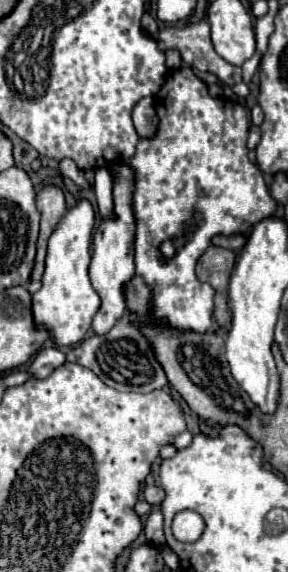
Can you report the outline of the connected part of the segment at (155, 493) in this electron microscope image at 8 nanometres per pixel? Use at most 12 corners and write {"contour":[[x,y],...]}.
{"contour":[[143,486],[143,496],[151,506],[165,500],[165,490]]}

